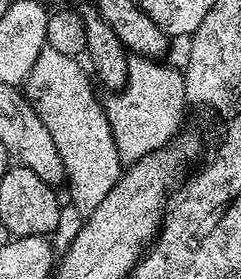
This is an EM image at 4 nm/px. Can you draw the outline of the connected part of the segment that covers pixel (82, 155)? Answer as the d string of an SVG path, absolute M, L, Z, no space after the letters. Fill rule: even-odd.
M44 48L26 77L24 97L44 127L48 127L52 143L56 143L56 151L60 151L68 185L74 188L74 201L82 212L78 213L88 215L102 202L104 195L112 191L124 172L124 162L118 154L103 102L100 99L98 102L94 95L95 86L87 70L78 64L73 57Z

